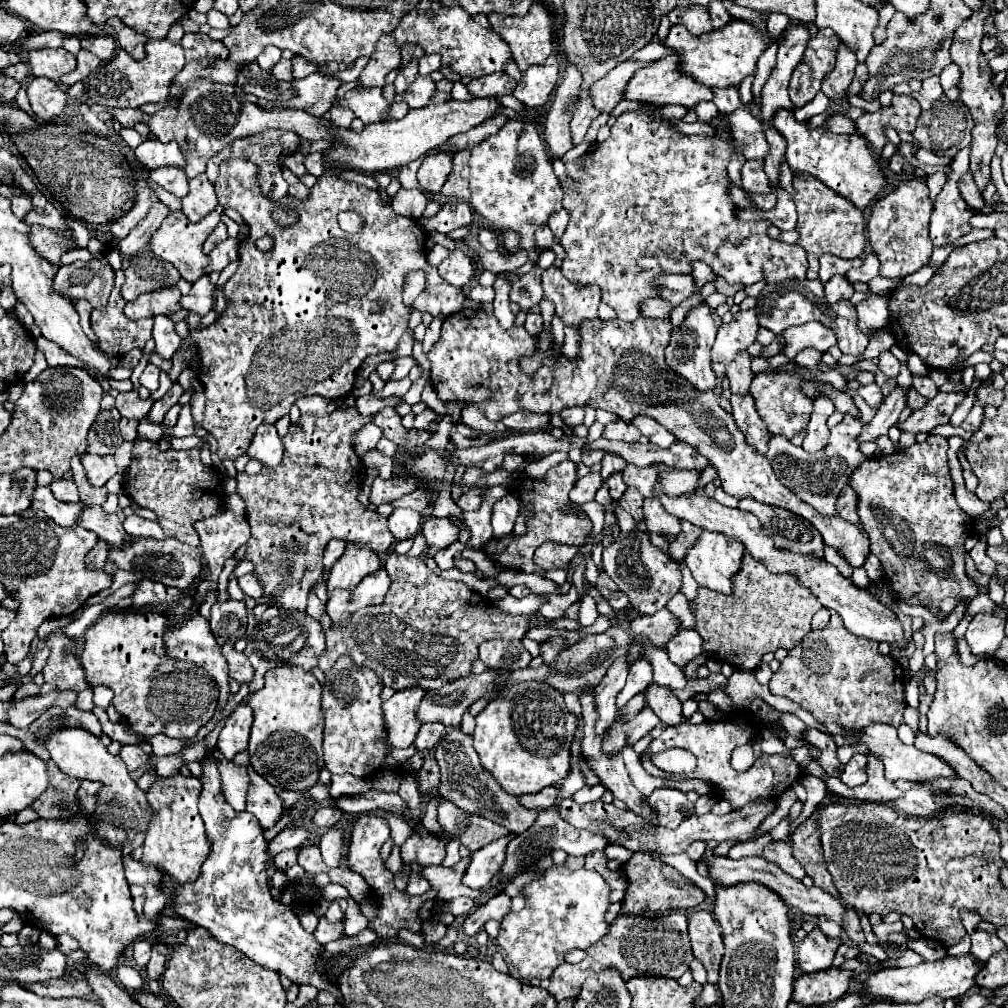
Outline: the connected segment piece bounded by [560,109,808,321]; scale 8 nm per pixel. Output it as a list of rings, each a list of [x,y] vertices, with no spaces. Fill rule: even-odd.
[[[624,111],[612,125],[612,135],[606,141],[566,163],[566,175],[572,179],[572,185],[560,181],[564,191],[562,205],[570,211],[570,221],[560,237],[560,245],[566,251],[562,273],[574,283],[596,283],[602,289],[602,301],[616,311],[618,319],[634,321],[640,317],[638,303],[656,295],[652,281],[662,271],[688,275],[692,261],[704,261],[714,275],[724,277],[730,285],[752,285],[760,279],[776,283],[806,277],[808,261],[802,247],[770,239],[766,235],[770,227],[768,221],[742,221],[736,217],[726,165],[734,152],[742,154],[742,143],[732,135],[728,115],[723,118],[726,133],[719,132],[717,115],[709,122],[715,132],[717,128],[717,133],[714,137],[702,137],[678,133],[668,119],[662,119],[654,111]]]

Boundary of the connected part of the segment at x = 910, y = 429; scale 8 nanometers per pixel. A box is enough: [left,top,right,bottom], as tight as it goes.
[896,393,962,433]

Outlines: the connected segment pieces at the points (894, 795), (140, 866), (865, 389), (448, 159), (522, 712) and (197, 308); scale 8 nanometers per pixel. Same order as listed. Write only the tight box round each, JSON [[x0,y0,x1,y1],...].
[[824,755,902,803],[122,855,162,885],[858,383,884,407],[416,153,453,193],[472,681,576,795],[180,275,214,317]]

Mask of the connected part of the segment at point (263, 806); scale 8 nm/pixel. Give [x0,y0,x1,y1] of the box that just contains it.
[246,767,282,829]

